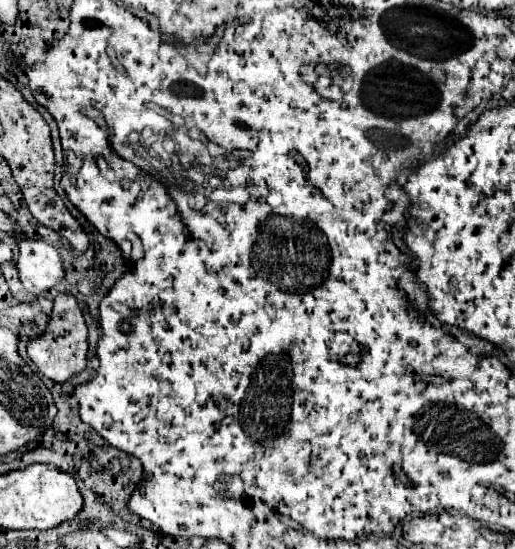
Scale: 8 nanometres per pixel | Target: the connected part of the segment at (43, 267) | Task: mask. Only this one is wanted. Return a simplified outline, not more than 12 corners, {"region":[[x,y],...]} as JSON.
{"region":[[22,239],[16,269],[40,295],[64,277],[50,243]]}

